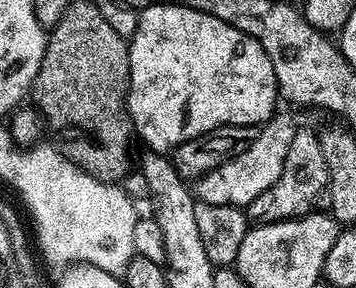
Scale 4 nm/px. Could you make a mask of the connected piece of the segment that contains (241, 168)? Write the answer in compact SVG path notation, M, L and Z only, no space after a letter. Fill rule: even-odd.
M282 112L275 113L274 117L258 130L258 139L250 145L245 154L239 154L237 158L227 158L215 170L209 170L197 179L197 201L249 207L250 202L256 200L256 196L260 196L260 192L272 188L272 184L280 180L284 160L288 156L288 147L292 144L292 136L296 136L298 129L288 115Z

